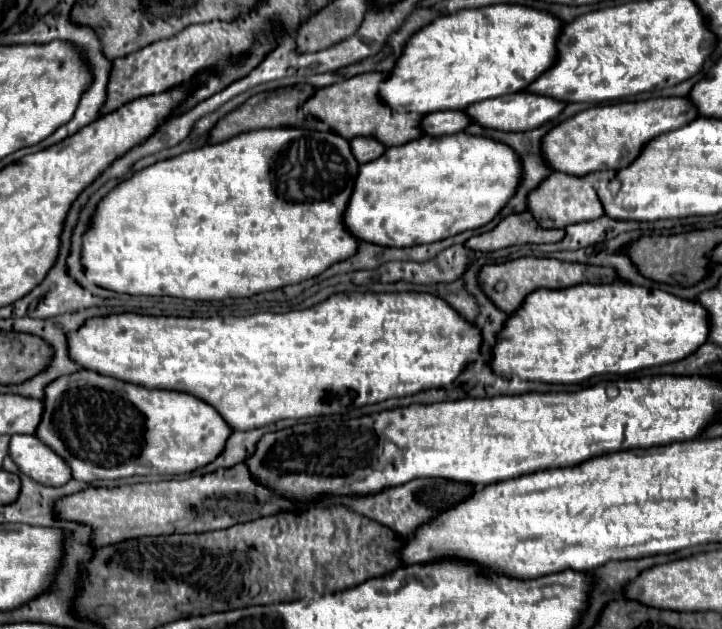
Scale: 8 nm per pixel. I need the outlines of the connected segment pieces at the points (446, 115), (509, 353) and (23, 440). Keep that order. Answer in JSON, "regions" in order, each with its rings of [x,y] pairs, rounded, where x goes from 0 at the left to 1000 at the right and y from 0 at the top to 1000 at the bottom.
{"regions":[[[[612,175],[590,181],[584,191],[584,207],[593,216],[612,216],[612,213],[632,213],[651,200],[654,191],[643,175]]],[[[801,452],[789,461],[740,461],[740,467],[731,467],[729,480],[723,480],[723,486],[704,502],[695,525],[690,528],[676,582],[684,588],[684,595],[693,595],[695,604],[720,601],[726,607],[801,610],[820,598],[861,598],[936,576],[967,556],[975,544],[978,493],[964,486],[964,480],[889,455]]],[[[42,690],[17,693],[11,725],[22,734],[30,754],[53,769],[86,773],[97,763],[97,747],[86,741],[86,728],[69,722],[69,715],[64,715],[58,703],[53,703],[53,696]]]]}

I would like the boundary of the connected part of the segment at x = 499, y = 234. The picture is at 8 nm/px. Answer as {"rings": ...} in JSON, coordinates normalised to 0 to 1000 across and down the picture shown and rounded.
{"rings":[[[734,337],[706,340],[701,343],[684,366],[654,375],[645,391],[654,397],[684,401],[693,394],[704,394],[712,388],[753,388],[753,385],[776,385],[781,378],[781,366],[756,366],[748,362]]]}

